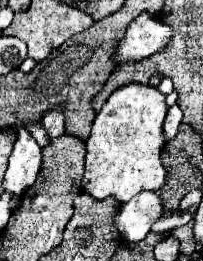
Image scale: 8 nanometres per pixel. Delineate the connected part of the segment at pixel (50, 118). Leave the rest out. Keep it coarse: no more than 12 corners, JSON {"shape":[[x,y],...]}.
{"shape":[[49,110],[43,116],[47,138],[53,140],[65,132],[63,112]]}

